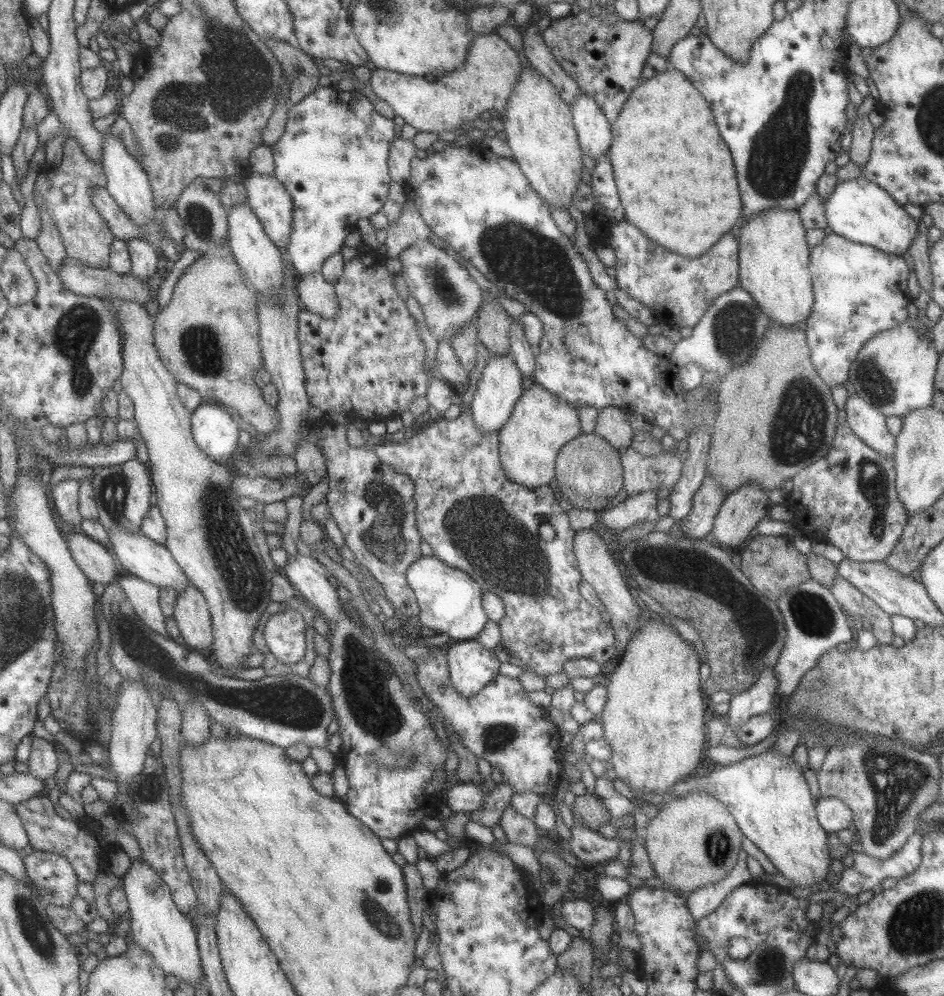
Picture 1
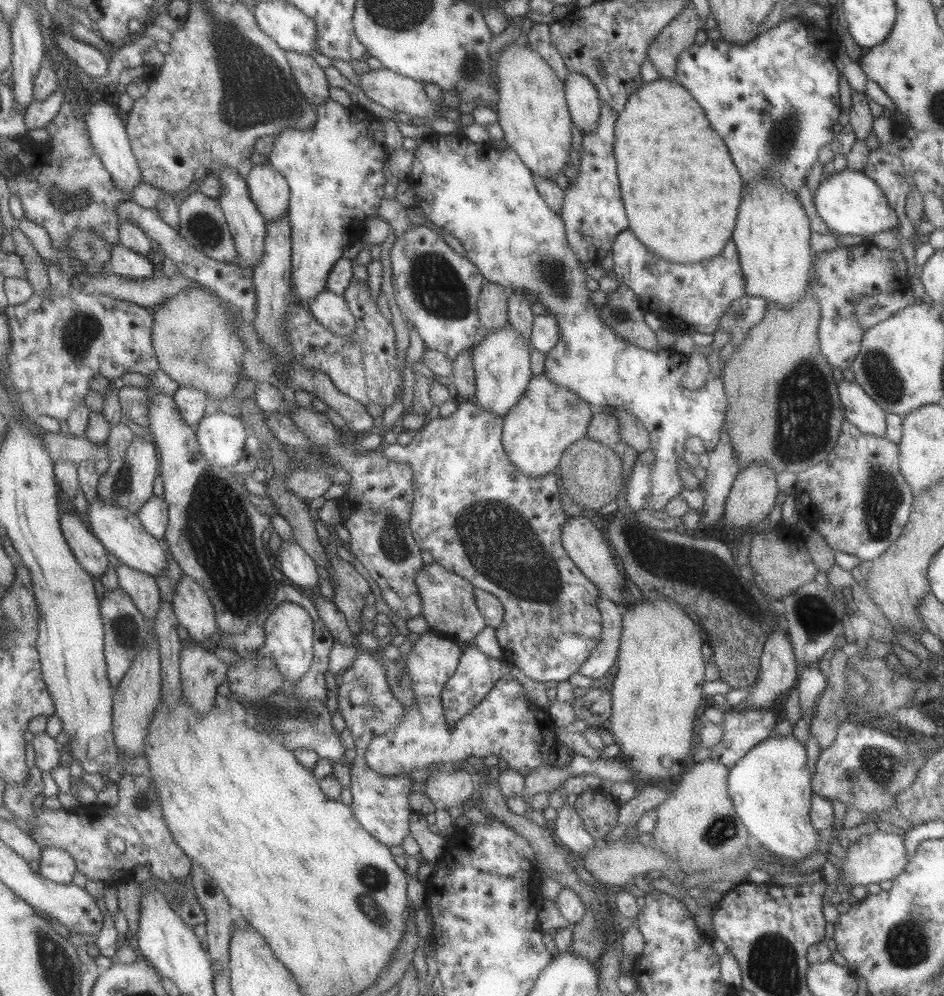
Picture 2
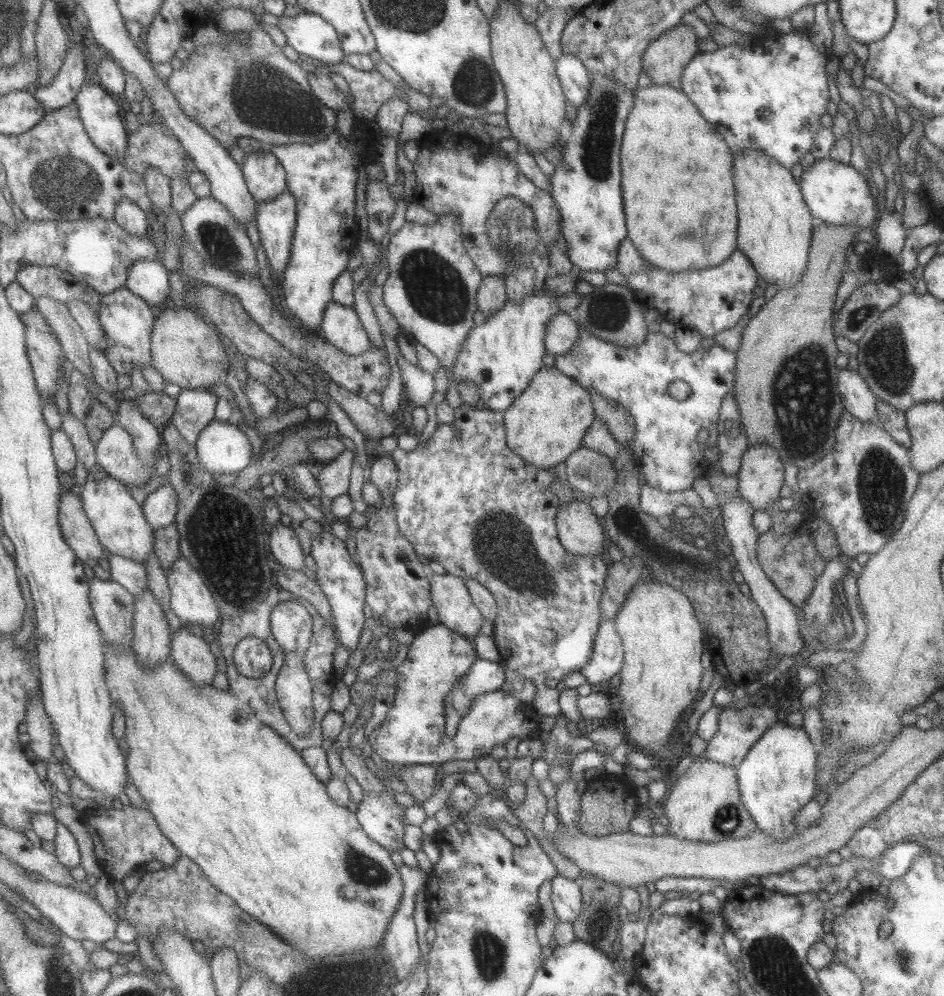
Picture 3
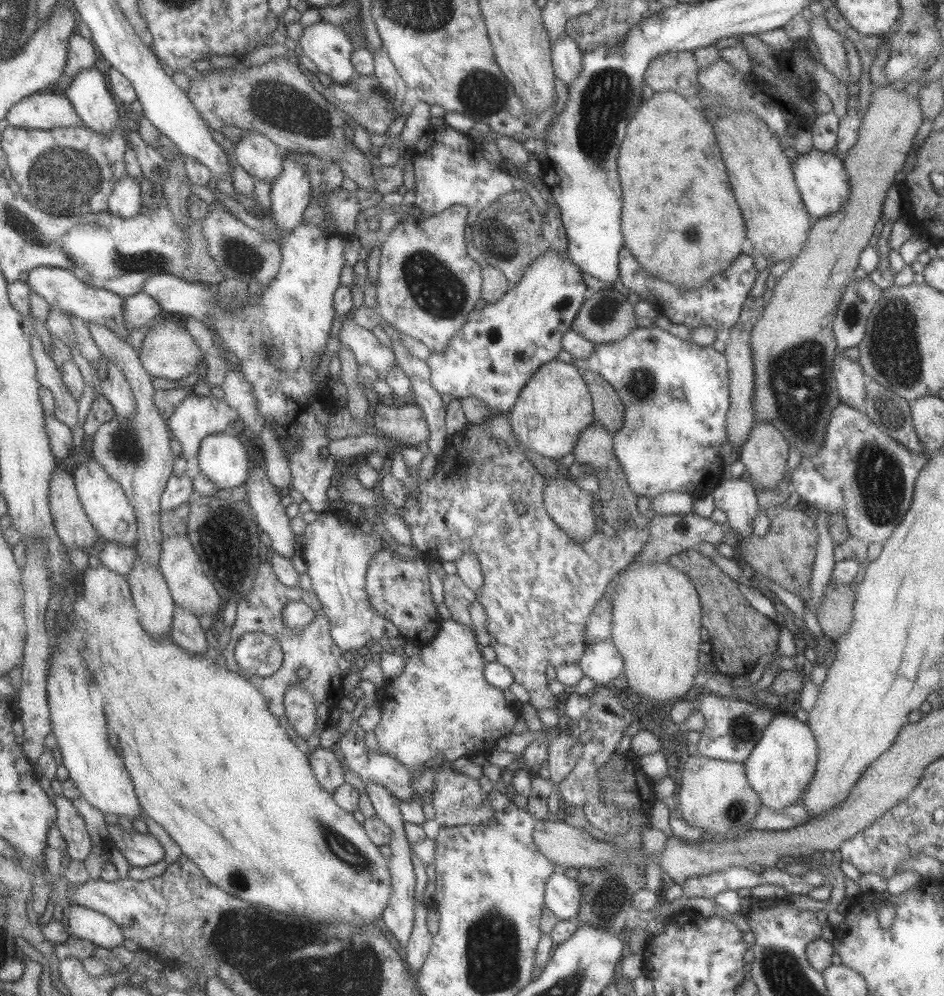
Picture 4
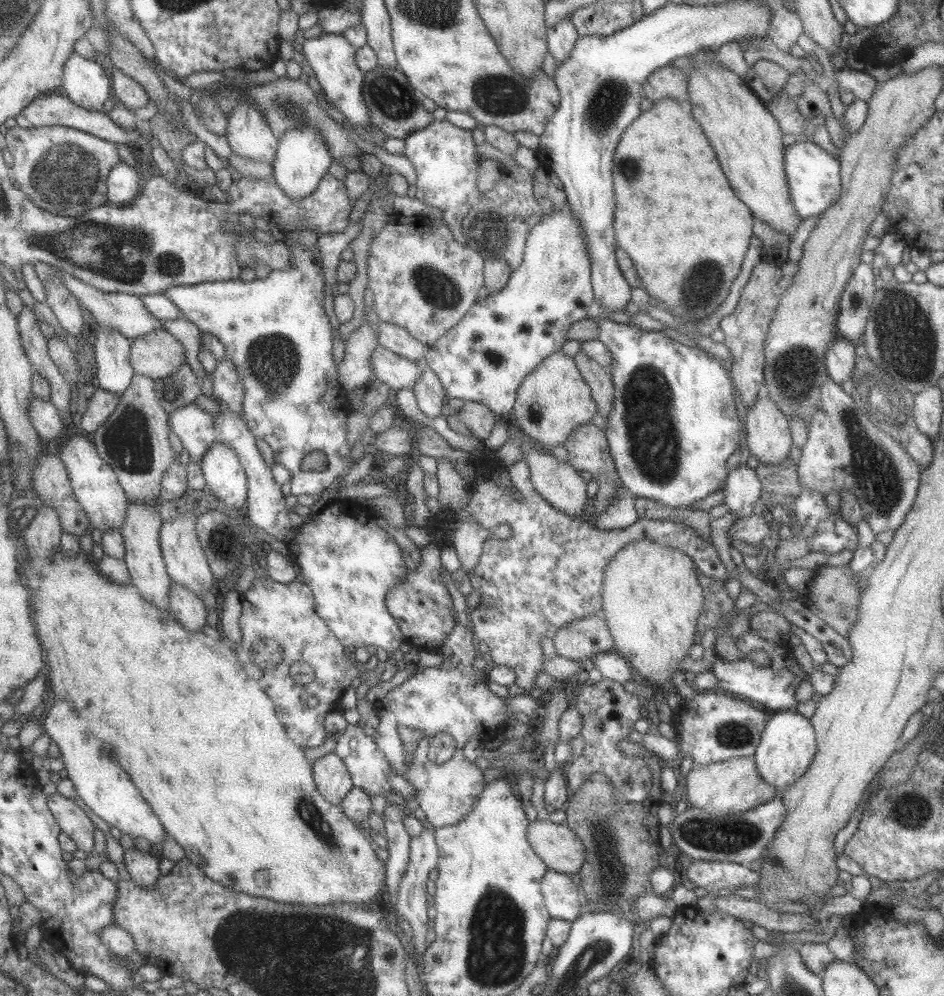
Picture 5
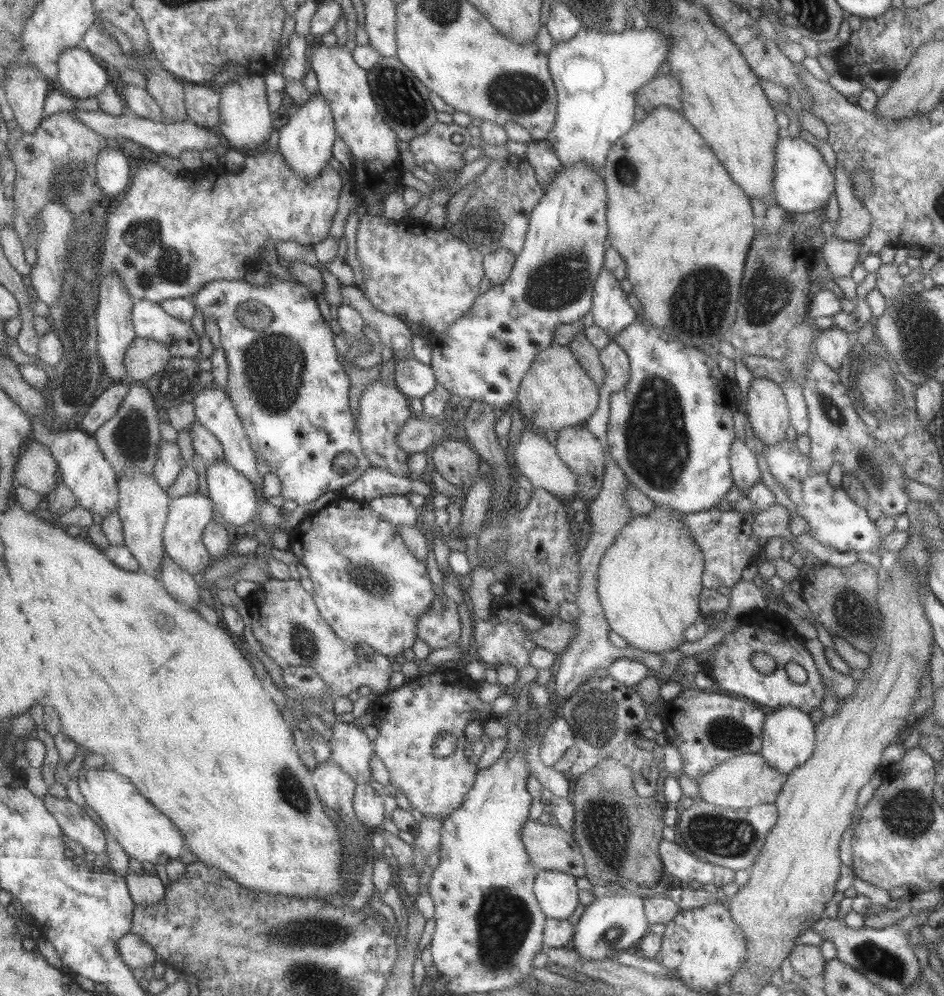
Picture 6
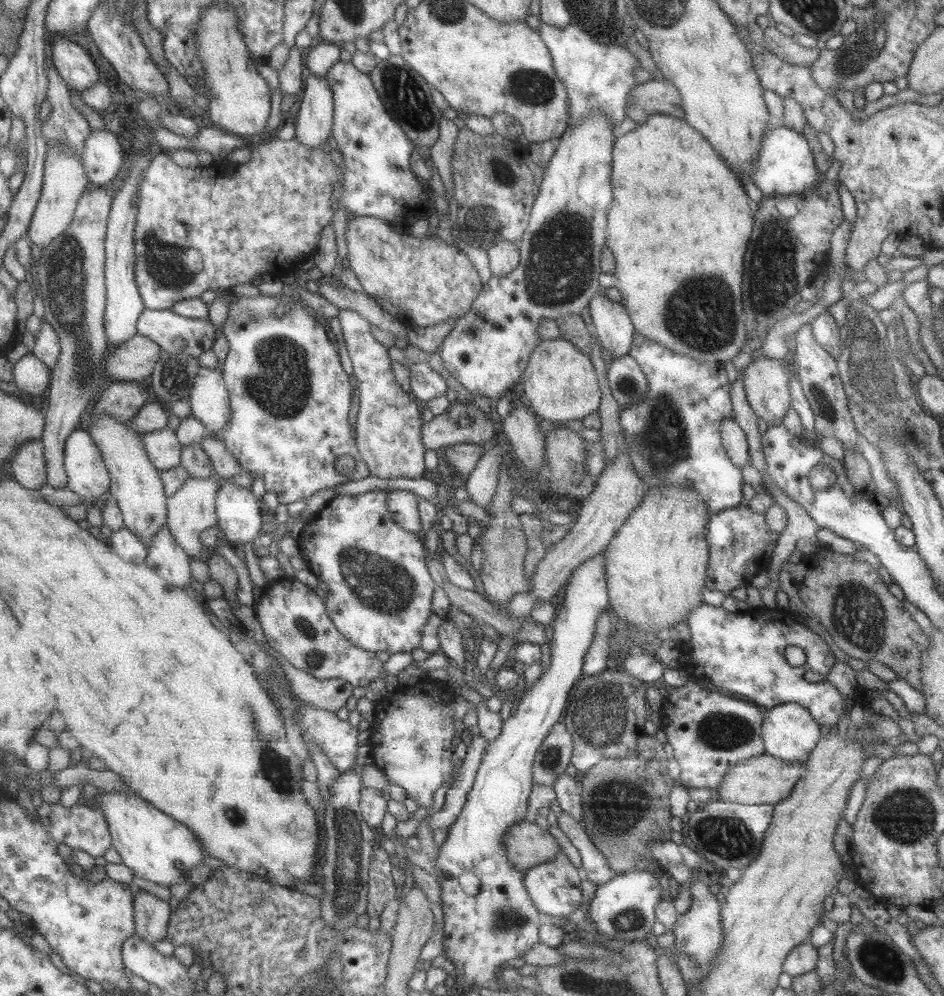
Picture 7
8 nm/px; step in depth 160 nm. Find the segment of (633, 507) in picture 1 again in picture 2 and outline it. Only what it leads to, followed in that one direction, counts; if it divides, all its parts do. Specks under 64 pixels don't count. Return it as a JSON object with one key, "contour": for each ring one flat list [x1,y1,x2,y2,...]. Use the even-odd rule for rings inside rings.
{"contour":[[433,132,420,140,413,151,413,164,405,182,413,189,414,208,417,212,428,224,441,227,443,232,451,234,461,243,466,252,464,257,476,266,485,282,524,292,532,302,543,304,544,314,550,314,555,320,559,338,557,344,544,354,545,368,542,374,549,378,551,383,575,393,587,405,621,407,643,423,650,434,647,458,650,459,652,468,650,496,642,508,662,510,665,503,677,496,683,488,677,470,683,465,685,440,697,436,708,452,717,446,720,439,727,407,727,397,720,376,727,351,723,351,721,355,719,377,714,377,709,370,705,383,700,388,681,388,679,378,687,372,687,355,675,351,671,346,657,346,651,351,645,351,615,336,607,323,599,320,599,315,596,315,597,306,592,303,590,291,585,285,586,275,581,269,581,262,565,240,562,218,543,202,537,192,534,175,527,170,514,150,507,147,498,151,492,145,467,142,459,132,447,135]]}

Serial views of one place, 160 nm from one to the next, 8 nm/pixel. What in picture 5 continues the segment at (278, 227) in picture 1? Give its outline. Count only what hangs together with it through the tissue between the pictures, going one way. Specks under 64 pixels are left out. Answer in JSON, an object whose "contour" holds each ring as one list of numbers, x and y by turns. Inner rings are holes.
{"contour":[[240,104,227,116,227,135,225,135,233,154,252,161,272,164,278,145,278,139,273,135,263,115,255,110,252,104]]}

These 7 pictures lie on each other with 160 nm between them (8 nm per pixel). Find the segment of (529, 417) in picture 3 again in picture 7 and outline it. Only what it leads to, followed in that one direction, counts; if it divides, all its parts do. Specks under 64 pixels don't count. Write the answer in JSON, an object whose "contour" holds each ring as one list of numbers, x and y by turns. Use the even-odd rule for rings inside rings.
{"contour":[[561,338,538,342,521,373,518,394,538,419,547,419,554,425,585,418,598,410,600,401,597,378,590,359,579,353,571,342]]}

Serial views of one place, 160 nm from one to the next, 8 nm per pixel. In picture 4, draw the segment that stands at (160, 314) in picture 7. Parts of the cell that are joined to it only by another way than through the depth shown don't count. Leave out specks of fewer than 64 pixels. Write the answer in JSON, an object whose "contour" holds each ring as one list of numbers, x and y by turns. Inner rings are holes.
{"contour":[[41,266,33,269,26,274,25,278,32,292,40,294,53,307,65,313,74,314,85,322,103,324,111,328,115,334,119,334,123,340,128,341,130,329,127,329,127,324,123,321,123,296,103,287,91,286,90,283,80,279,76,272,55,266]]}

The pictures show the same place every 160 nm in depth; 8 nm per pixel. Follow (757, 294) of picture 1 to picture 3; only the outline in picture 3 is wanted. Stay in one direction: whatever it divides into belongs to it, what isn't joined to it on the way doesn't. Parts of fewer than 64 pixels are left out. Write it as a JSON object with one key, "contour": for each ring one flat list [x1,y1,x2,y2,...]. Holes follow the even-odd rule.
{"contour":[[746,148,736,154,733,160,737,200,736,250,748,258,759,280,773,284,777,291,791,288,805,272,816,222,789,170,758,150]]}

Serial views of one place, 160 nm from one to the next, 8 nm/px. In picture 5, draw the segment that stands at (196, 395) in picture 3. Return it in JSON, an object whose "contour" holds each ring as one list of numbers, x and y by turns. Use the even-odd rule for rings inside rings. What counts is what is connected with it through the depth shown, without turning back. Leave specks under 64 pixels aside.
{"contour":[[193,403,170,413,168,425,179,437,191,463,200,463,204,450,216,440,214,417]]}

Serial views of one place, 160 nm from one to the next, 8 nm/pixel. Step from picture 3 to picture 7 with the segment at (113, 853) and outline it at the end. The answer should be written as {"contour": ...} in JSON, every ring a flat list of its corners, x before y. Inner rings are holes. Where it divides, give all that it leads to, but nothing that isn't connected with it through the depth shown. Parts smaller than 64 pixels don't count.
{"contour":[[145,890,134,894,133,903,136,936,152,947,156,942,165,941,166,926,171,914,169,903]]}

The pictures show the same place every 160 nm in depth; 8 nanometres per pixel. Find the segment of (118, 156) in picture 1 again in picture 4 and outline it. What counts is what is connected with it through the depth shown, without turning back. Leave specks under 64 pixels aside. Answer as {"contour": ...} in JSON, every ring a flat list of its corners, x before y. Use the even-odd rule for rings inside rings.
{"contour":[[96,67,80,72,73,79,68,90,68,97,78,115,84,120,85,125,99,134,109,135,122,123,119,119,120,102,113,92,109,92,109,84,107,84,105,74]]}

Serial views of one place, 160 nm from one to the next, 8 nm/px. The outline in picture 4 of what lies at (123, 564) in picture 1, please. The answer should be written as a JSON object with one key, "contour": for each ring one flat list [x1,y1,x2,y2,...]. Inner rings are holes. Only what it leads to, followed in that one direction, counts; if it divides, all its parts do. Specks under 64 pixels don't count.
{"contour":[[90,455,76,469,73,469,73,474,80,498,86,507,86,513,100,535,106,540,112,539,113,542,134,547,138,534,138,521,134,507,123,490,123,485,117,479,112,478,107,473,107,468]]}

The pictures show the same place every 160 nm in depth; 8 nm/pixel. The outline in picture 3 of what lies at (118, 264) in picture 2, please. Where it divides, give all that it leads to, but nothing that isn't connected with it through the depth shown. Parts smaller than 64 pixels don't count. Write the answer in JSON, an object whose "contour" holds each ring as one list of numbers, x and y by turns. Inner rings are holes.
{"contour":[[159,260,132,262,126,272,124,287,146,299,151,306,161,302,169,305,167,269]]}

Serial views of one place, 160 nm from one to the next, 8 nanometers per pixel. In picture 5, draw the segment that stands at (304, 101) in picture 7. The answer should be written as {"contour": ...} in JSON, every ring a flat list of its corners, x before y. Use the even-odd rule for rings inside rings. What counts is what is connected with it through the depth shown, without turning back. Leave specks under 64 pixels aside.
{"contour":[[303,127,299,130,285,131,278,139,278,145,272,162,272,177,285,196,292,200,302,200,318,188,319,181,328,173,331,157,323,139,317,131]]}

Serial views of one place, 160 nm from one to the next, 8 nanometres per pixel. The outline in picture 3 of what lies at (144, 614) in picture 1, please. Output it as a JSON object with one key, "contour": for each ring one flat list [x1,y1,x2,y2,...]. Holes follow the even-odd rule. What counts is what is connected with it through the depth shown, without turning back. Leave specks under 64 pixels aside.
{"contour":[[109,553,105,563,113,580,122,584,127,592,137,598,147,587,147,573,143,563,119,554]]}

